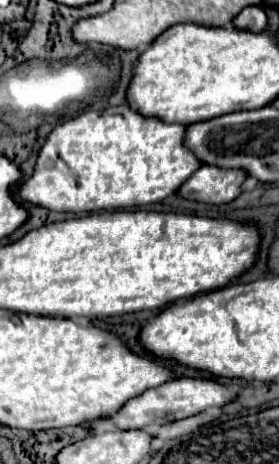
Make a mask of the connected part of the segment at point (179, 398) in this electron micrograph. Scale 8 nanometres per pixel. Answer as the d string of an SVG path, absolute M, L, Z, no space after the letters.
M197 377L171 379L171 381L163 383L161 387L147 389L143 395L129 399L115 415L105 415L99 421L111 421L117 429L145 429L149 425L157 427L157 423L165 425L165 423L171 423L171 421L177 421L177 419L197 415L197 413L205 411L205 407L223 407L231 399L233 399L233 395L217 381L197 379Z

